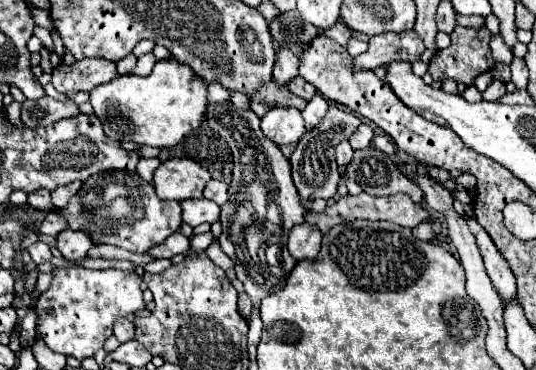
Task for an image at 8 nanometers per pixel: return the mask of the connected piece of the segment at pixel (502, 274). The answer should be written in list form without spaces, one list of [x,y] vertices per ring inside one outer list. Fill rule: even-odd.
[[[467,217],[467,225],[471,229],[471,233],[477,239],[477,247],[481,251],[483,263],[485,263],[485,271],[495,287],[495,291],[499,293],[501,301],[511,301],[515,299],[515,277],[507,265],[507,261],[503,259],[503,255],[499,253],[499,249],[491,243],[491,237],[487,235],[487,231],[483,231],[483,227],[479,227],[479,223],[473,217]]]

